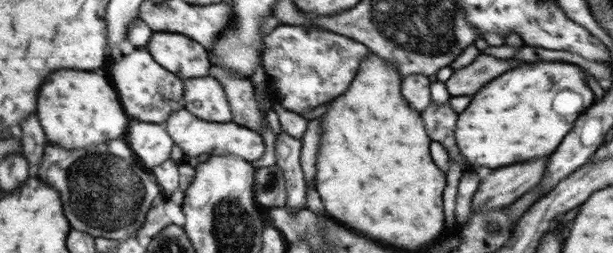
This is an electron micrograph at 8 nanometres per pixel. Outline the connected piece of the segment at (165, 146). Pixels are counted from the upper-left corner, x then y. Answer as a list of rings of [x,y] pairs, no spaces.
[[[141,121],[132,123],[126,139],[138,157],[152,169],[171,159],[176,144],[165,125]]]

